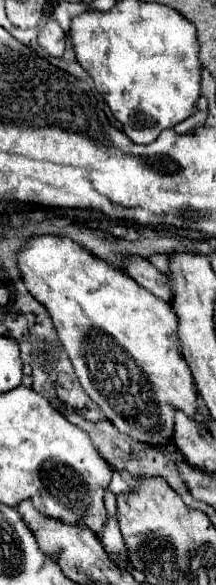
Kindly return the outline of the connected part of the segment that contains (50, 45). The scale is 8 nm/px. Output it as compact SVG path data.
M47 18L47 22L43 24L39 38L37 38L39 46L55 58L61 58L65 52L65 42L67 42L67 34L59 28L59 24L53 18Z

